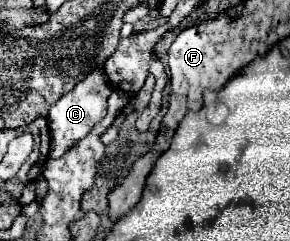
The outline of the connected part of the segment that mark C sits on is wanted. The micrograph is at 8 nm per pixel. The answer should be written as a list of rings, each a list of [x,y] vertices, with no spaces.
[[[92,70],[74,90],[64,94],[48,114],[48,128],[50,128],[50,158],[60,158],[74,142],[82,140],[104,116],[106,116],[106,100],[112,94],[112,84],[106,80],[102,70]]]

